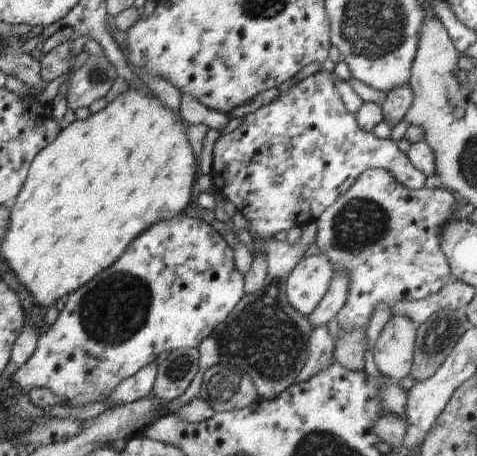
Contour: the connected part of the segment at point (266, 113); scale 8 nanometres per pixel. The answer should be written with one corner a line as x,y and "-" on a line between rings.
320,70
290,86
287,91
280,92
270,104
246,114
236,129
220,136
212,149
210,174
214,189
224,199
232,201
235,209
247,219
253,233
254,251
264,254
261,247
266,240
272,240
276,233
293,226
316,222
368,168
385,169
397,182
411,190
424,188
427,178
410,163
392,138
378,138
358,125
355,115
346,110
331,74

